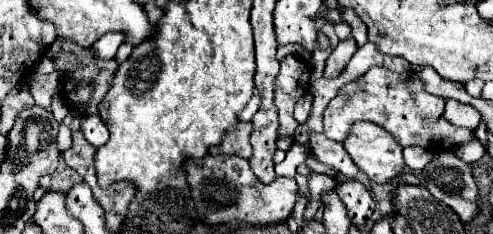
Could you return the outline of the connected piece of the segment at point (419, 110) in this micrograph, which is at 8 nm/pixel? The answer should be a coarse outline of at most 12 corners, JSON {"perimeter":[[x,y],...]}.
{"perimeter":[[384,66],[338,90],[324,134],[368,120],[402,146],[450,150],[474,138],[414,72]]}

